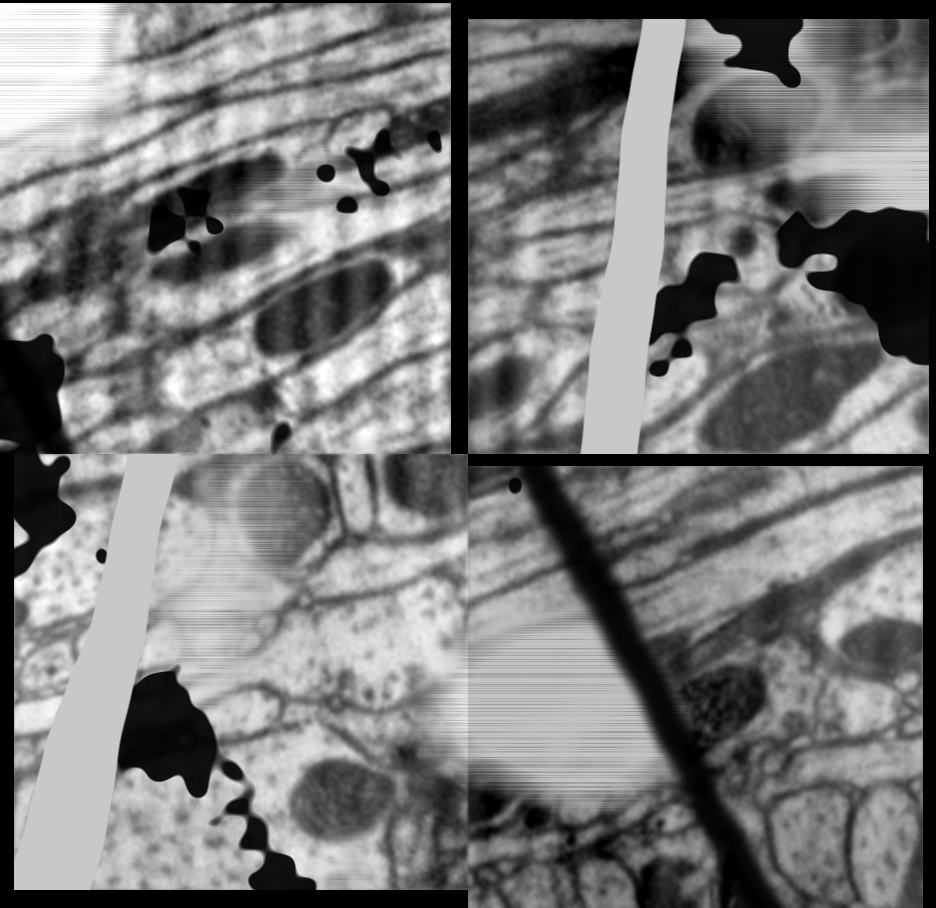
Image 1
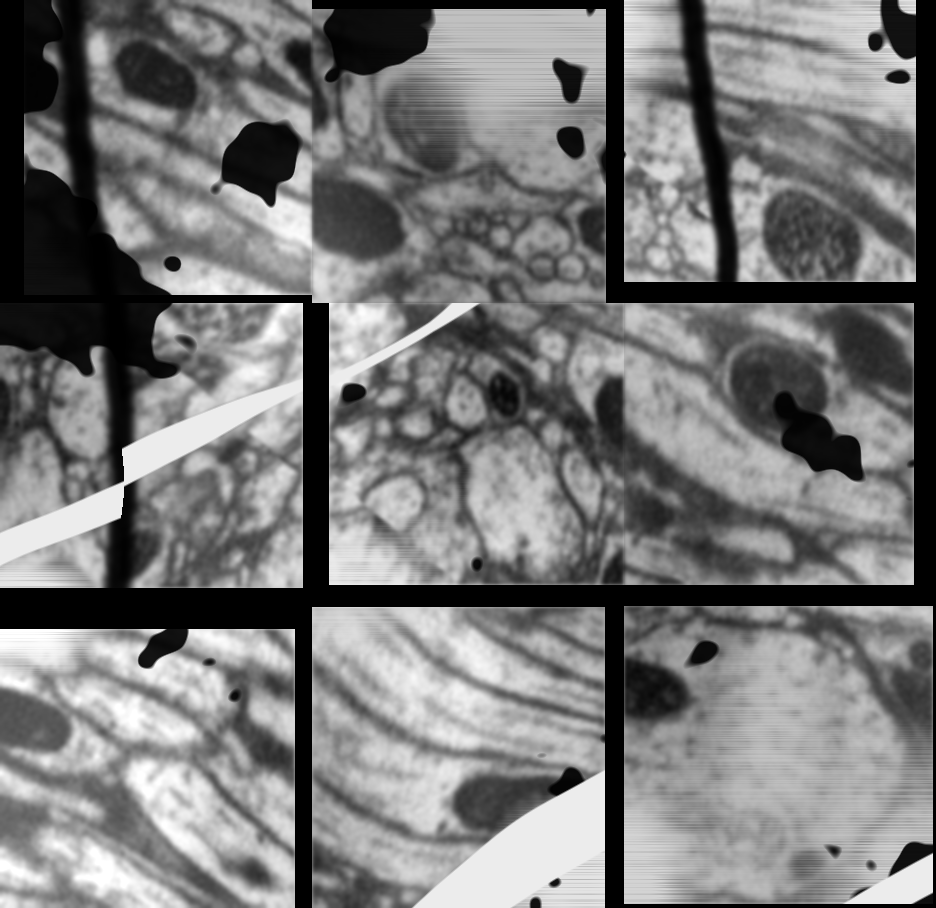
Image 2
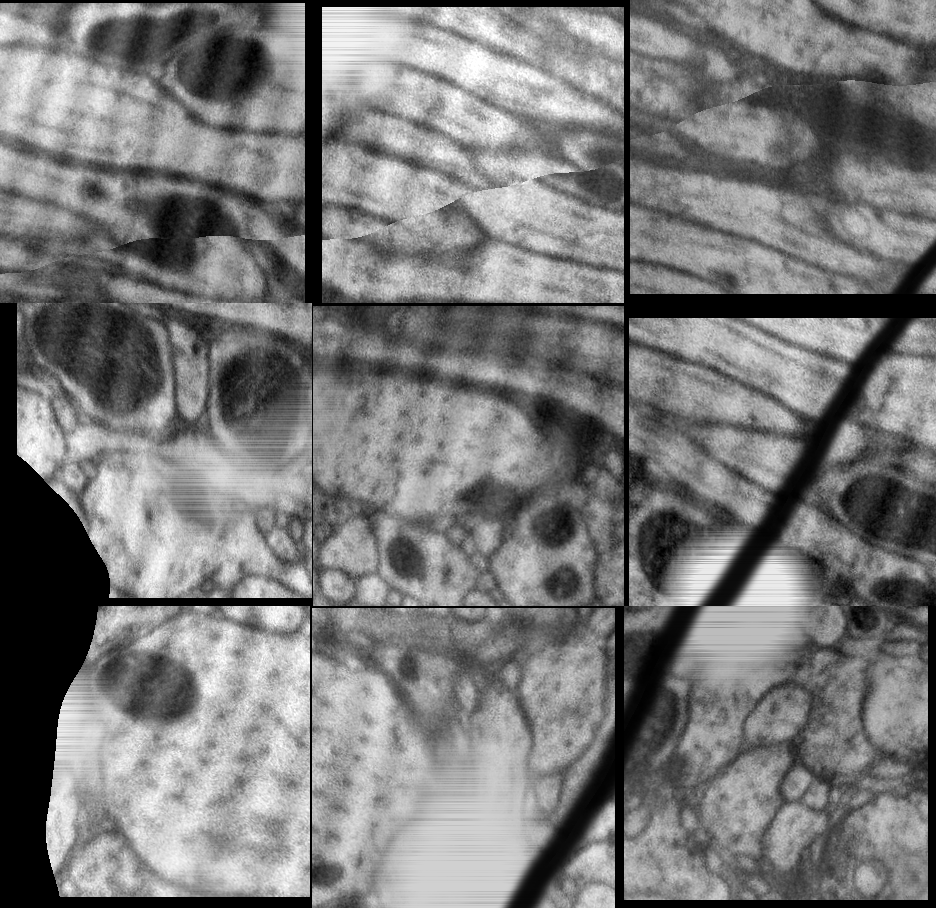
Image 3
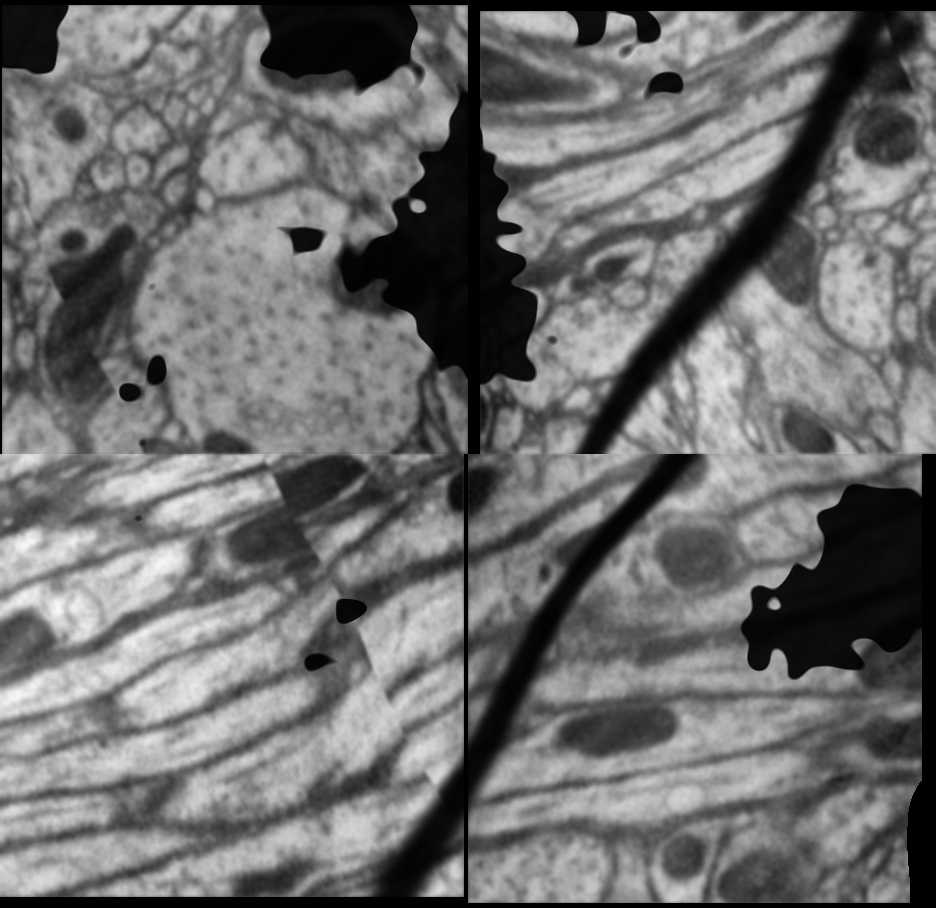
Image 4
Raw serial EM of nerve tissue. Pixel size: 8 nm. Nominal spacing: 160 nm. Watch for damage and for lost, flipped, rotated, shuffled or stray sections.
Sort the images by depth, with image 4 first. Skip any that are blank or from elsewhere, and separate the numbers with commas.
4, 2, 3, 1

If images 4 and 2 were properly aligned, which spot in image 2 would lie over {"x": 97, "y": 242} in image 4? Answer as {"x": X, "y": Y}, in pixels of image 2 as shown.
{"x": 902, "y": 657}

